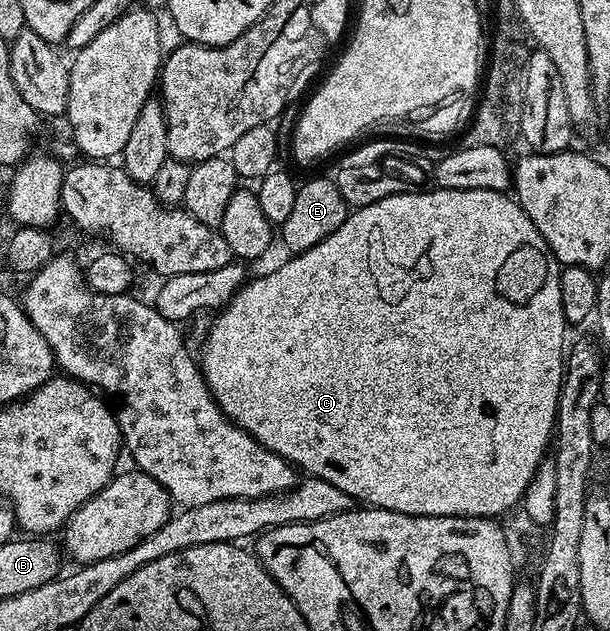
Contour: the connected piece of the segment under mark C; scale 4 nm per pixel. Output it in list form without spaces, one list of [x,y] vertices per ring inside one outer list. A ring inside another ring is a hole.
[[[432,187],[430,190],[393,194],[389,198],[381,198],[381,202],[373,202],[364,208],[354,209],[348,215],[347,220],[341,222],[341,226],[337,226],[337,230],[333,234],[329,234],[329,238],[325,238],[325,242],[317,242],[317,246],[287,259],[291,260],[285,261],[280,268],[273,269],[268,276],[259,276],[256,280],[248,279],[243,287],[236,292],[235,297],[216,315],[220,316],[212,322],[211,329],[207,332],[207,341],[203,344],[203,360],[201,356],[203,380],[214,394],[219,409],[225,413],[227,419],[232,420],[236,428],[250,434],[258,444],[294,464],[296,469],[303,471],[304,468],[304,473],[307,476],[315,476],[318,480],[324,480],[337,486],[337,490],[349,494],[352,501],[363,506],[384,508],[410,516],[486,516],[488,518],[499,518],[502,512],[509,511],[514,504],[516,507],[522,501],[523,495],[527,493],[531,481],[539,473],[539,469],[552,447],[553,437],[556,435],[556,416],[565,367],[563,335],[569,331],[569,325],[561,306],[561,282],[559,281],[561,265],[549,250],[545,238],[541,238],[537,226],[533,226],[529,214],[525,214],[519,201],[510,195],[493,190],[445,190]]]

